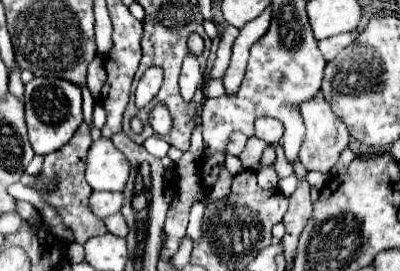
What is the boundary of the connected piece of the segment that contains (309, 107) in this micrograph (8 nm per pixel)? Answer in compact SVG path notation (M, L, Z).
M316 95L316 97L308 99L308 101L304 101L300 105L300 115L302 115L304 127L306 127L306 135L304 135L304 141L302 141L302 147L300 147L300 161L302 161L302 165L308 171L330 173L330 169L336 165L340 153L348 147L350 135L348 135L346 125L342 123L342 119L338 119L332 113L330 103L322 95Z

